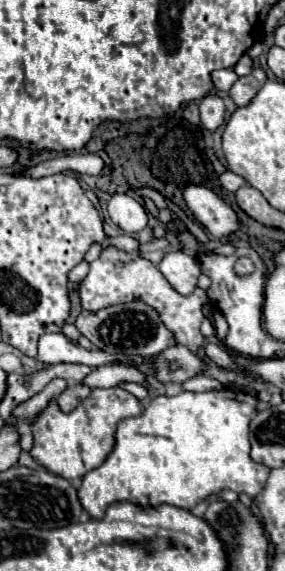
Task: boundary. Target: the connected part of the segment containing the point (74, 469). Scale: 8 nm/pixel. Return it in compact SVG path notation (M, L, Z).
M120 387L110 389L94 389L86 401L82 401L70 413L64 413L56 401L50 401L46 409L42 409L36 419L32 419L30 429L34 437L34 447L30 455L38 465L60 475L64 479L84 477L92 467L98 467L104 461L104 455L112 451L112 435L116 431L116 423L120 419L140 415L140 401Z

